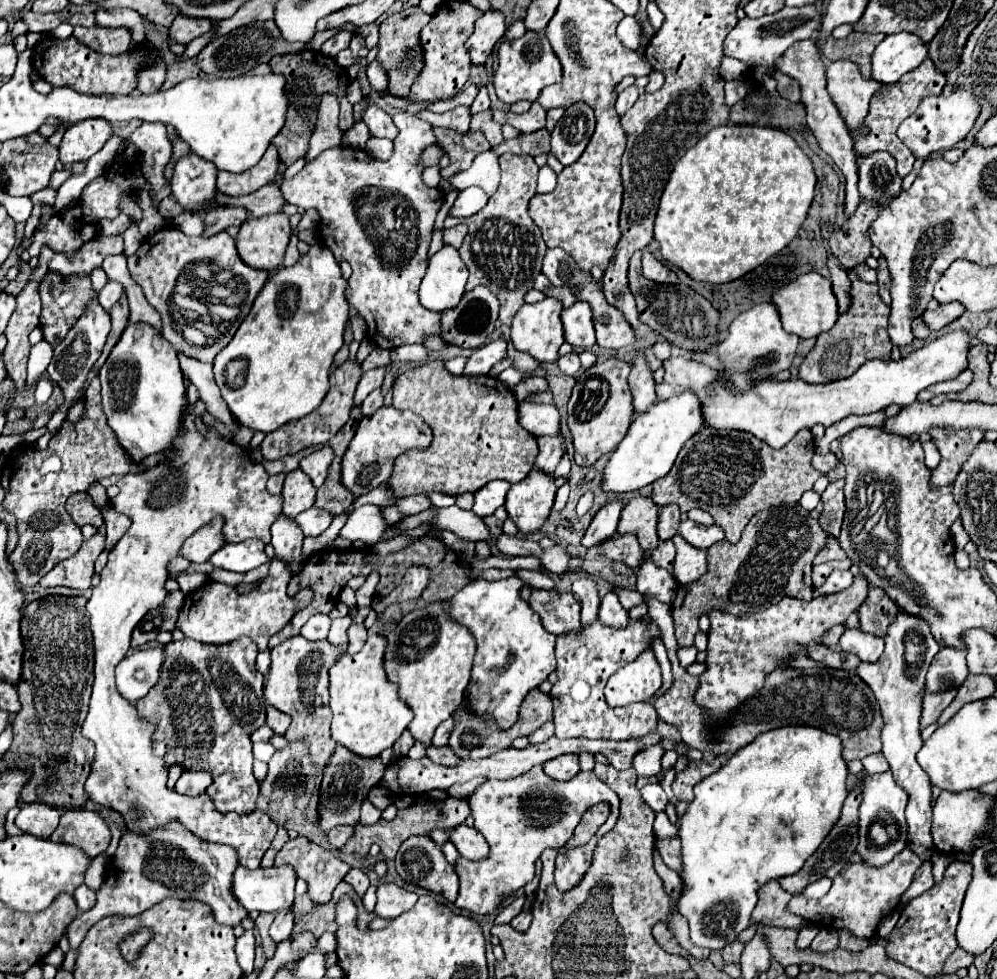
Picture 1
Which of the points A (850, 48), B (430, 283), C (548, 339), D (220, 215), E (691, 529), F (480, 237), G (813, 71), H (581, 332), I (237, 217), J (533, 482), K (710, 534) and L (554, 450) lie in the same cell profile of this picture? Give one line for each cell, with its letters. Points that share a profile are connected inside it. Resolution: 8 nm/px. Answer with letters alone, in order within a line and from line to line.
A
B
C
D I
E K
F
G
H
J
L

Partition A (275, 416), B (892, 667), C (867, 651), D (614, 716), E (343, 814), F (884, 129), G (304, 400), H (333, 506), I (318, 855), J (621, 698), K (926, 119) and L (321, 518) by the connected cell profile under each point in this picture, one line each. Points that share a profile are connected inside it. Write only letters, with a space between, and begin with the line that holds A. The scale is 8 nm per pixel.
A G
B
C
D
E
F
H
I
J
K
L

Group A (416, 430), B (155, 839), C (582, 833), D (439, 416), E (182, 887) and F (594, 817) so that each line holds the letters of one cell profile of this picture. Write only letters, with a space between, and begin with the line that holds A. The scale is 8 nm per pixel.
A
B E
C F
D

